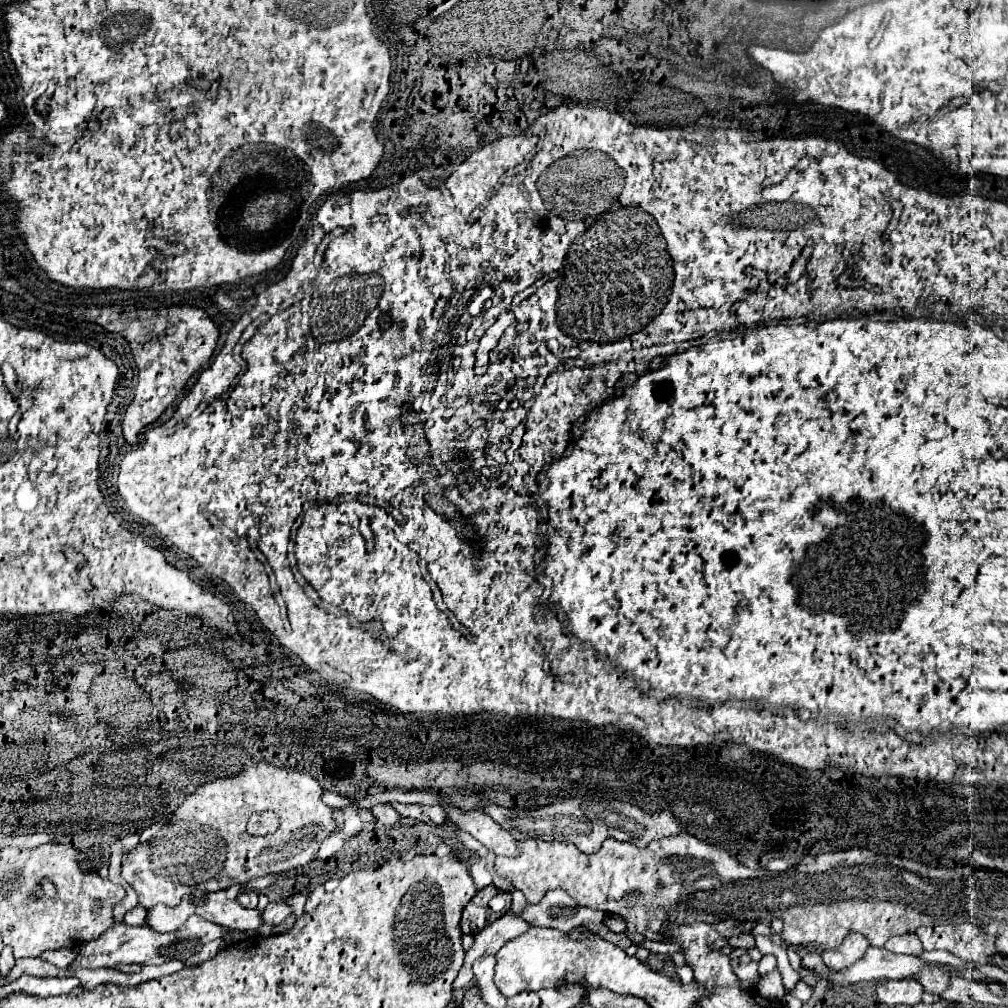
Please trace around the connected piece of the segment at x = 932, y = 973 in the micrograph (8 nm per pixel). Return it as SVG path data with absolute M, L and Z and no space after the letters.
M924 966L922 972L914 978L924 986L926 992L932 992L932 994L940 994L948 986L948 980L950 980L948 972L938 970L934 966Z

